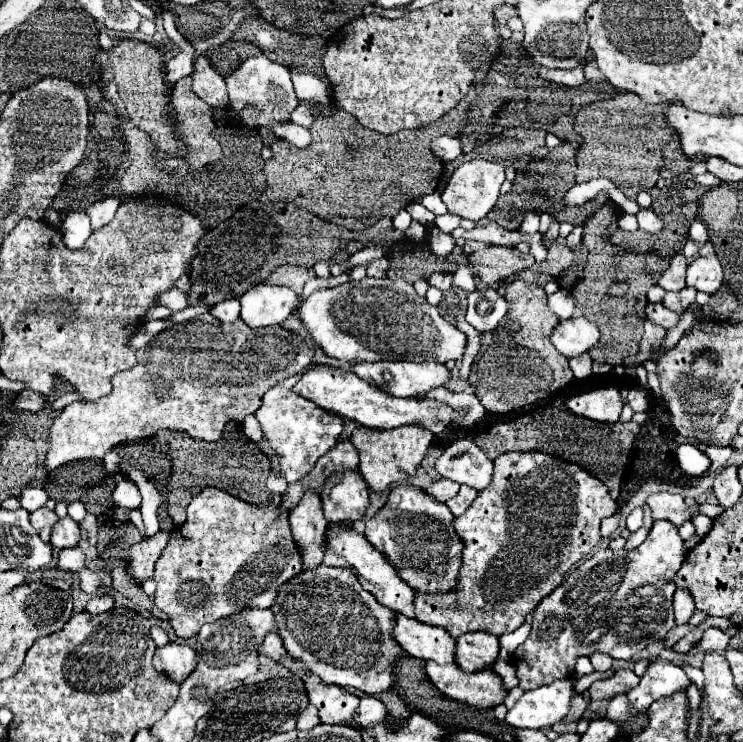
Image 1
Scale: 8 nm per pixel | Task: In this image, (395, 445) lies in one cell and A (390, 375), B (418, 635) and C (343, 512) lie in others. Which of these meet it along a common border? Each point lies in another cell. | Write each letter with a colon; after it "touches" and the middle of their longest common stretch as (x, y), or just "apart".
A: apart
B: apart
C: touches (363, 479)

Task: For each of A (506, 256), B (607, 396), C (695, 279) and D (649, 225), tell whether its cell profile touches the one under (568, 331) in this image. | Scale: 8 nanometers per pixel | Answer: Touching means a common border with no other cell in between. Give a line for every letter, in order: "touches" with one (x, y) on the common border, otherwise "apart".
A: apart
B: apart
C: apart
D: apart

